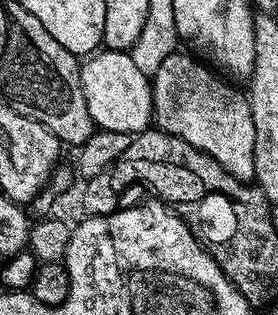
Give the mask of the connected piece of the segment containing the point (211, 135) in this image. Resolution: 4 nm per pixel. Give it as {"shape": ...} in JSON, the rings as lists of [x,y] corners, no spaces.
{"shape":[[[183,52],[169,53],[164,57],[151,78],[155,124],[165,133],[210,155],[210,159],[234,175],[234,179],[251,182],[254,178],[254,117],[250,115],[247,96],[241,90],[239,93],[232,86],[235,84],[221,76],[215,68]]]}

